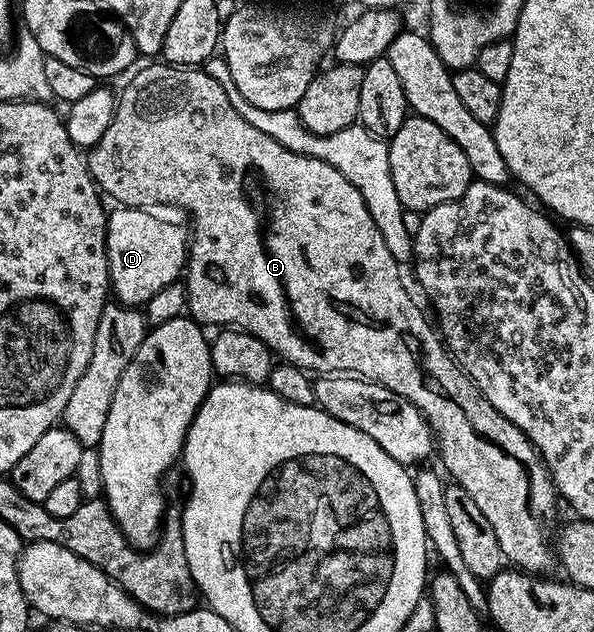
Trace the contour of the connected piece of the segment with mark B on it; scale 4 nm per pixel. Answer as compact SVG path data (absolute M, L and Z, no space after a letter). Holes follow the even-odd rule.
M156 61L153 66L142 67L143 65L141 65L131 75L133 78L129 80L124 95L122 93L119 95L116 103L116 115L112 117L110 128L106 128L106 136L102 136L102 140L98 140L98 144L87 151L86 161L88 171L92 173L92 179L96 181L97 187L109 199L112 197L116 204L121 207L156 208L152 206L158 205L159 202L169 202L172 206L181 206L182 209L188 210L189 216L192 217L192 226L190 225L188 261L186 263L186 279L188 278L188 282L186 281L187 313L205 327L239 328L247 334L253 334L255 338L262 340L270 347L273 355L279 356L285 362L293 362L295 366L300 366L309 372L319 372L324 376L337 372L351 372L353 375L367 378L369 382L382 384L386 388L390 388L390 392L410 400L410 404L414 404L420 409L420 415L431 426L434 442L438 447L438 458L440 454L445 468L452 473L451 481L455 485L466 488L468 495L478 503L479 510L486 515L486 520L490 520L490 525L494 527L494 536L498 536L498 544L502 548L505 559L513 567L533 576L547 571L544 569L551 562L554 562L554 554L550 549L550 534L549 538L547 534L547 522L548 517L556 510L556 502L558 503L556 485L552 482L548 466L541 460L539 452L536 451L536 445L517 426L510 424L510 420L506 420L506 416L502 416L502 412L498 412L498 408L494 408L494 404L490 404L490 400L486 400L486 396L482 396L479 388L456 365L456 361L448 353L439 333L434 329L433 323L429 319L429 323L424 319L423 312L416 307L415 300L408 295L408 290L404 287L403 280L400 279L402 266L395 262L389 249L386 248L382 234L378 232L378 227L374 224L373 217L370 216L370 208L367 207L366 200L363 199L358 188L349 180L346 180L337 168L331 167L330 164L324 163L322 160L287 150L278 141L272 140L266 133L260 132L258 128L248 124L234 110L230 100L227 99L226 92L222 90L222 85L218 84L217 80L211 79L202 68L170 66L163 61ZM268 310L286 310L288 318L292 322L290 324L292 328L296 326L294 322L302 320L304 328L310 330L310 344L304 344L304 348L302 348L302 344L284 344L284 338L266 334L266 332L270 332L270 328L266 324L262 324L262 314L266 314ZM306 346L314 348L316 352L308 352Z

